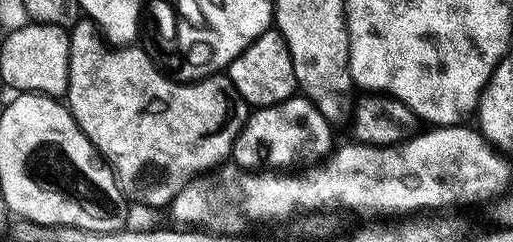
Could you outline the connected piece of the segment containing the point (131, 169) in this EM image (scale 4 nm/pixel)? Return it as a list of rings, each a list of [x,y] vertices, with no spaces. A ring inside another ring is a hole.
[[[83,21],[74,23],[68,30],[70,36],[70,84],[66,95],[68,110],[74,116],[76,123],[79,124],[81,132],[94,144],[94,148],[104,158],[104,161],[111,166],[112,173],[116,176],[116,183],[120,185],[120,191],[123,192],[125,198],[133,203],[141,202],[144,206],[167,207],[174,200],[174,196],[178,196],[178,192],[182,192],[182,188],[186,188],[188,181],[200,174],[208,173],[209,170],[216,169],[231,155],[232,145],[238,132],[242,132],[242,128],[246,124],[250,107],[247,102],[242,100],[242,96],[236,91],[234,84],[223,73],[190,82],[182,82],[172,76],[167,78],[156,67],[158,65],[157,59],[149,51],[148,55],[146,51],[139,50],[139,45],[136,44],[113,48],[104,41],[104,35],[100,33],[100,27],[95,22]]]

